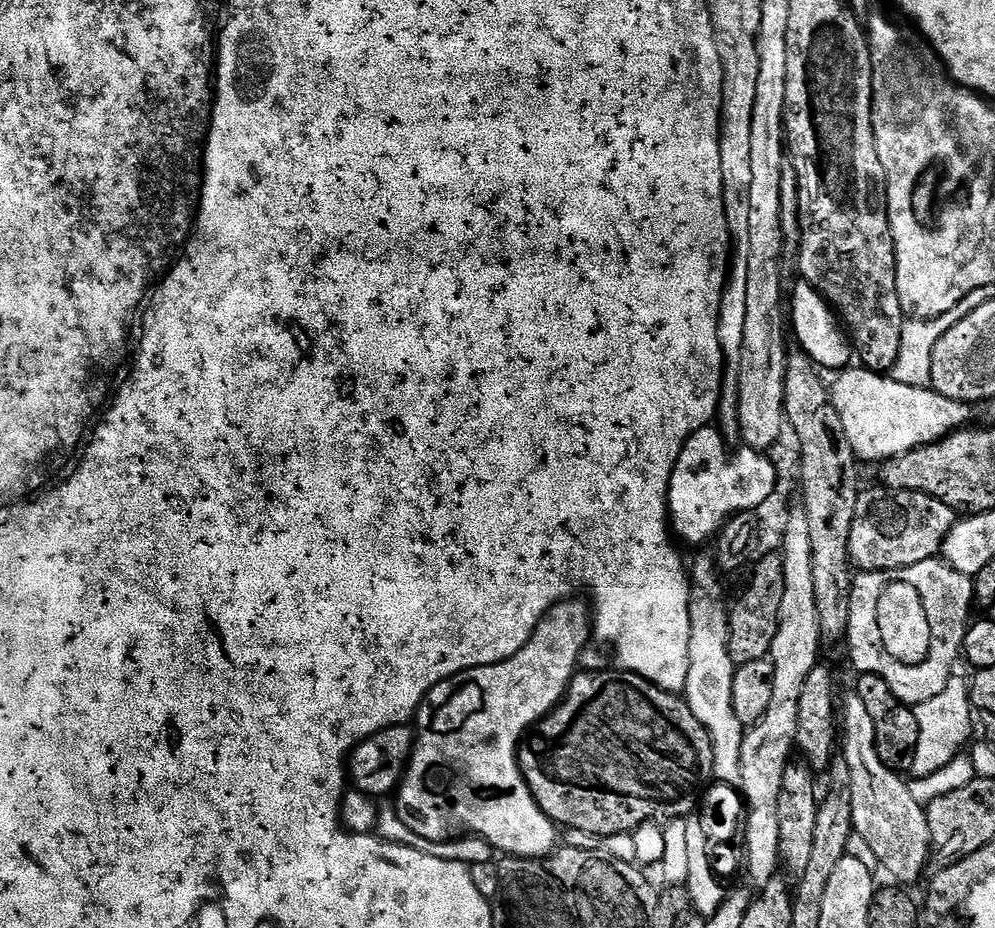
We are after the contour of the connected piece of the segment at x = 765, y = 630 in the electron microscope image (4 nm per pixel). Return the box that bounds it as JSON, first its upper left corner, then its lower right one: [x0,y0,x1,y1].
[729,555,784,666]

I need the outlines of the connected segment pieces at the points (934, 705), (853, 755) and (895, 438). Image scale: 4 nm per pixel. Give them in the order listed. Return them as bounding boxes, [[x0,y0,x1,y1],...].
[[911,678,974,778],[842,694,932,886],[832,366,973,462]]

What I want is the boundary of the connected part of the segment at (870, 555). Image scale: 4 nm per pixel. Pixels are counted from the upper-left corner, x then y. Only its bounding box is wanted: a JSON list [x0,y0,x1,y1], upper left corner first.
[850,486,958,572]

